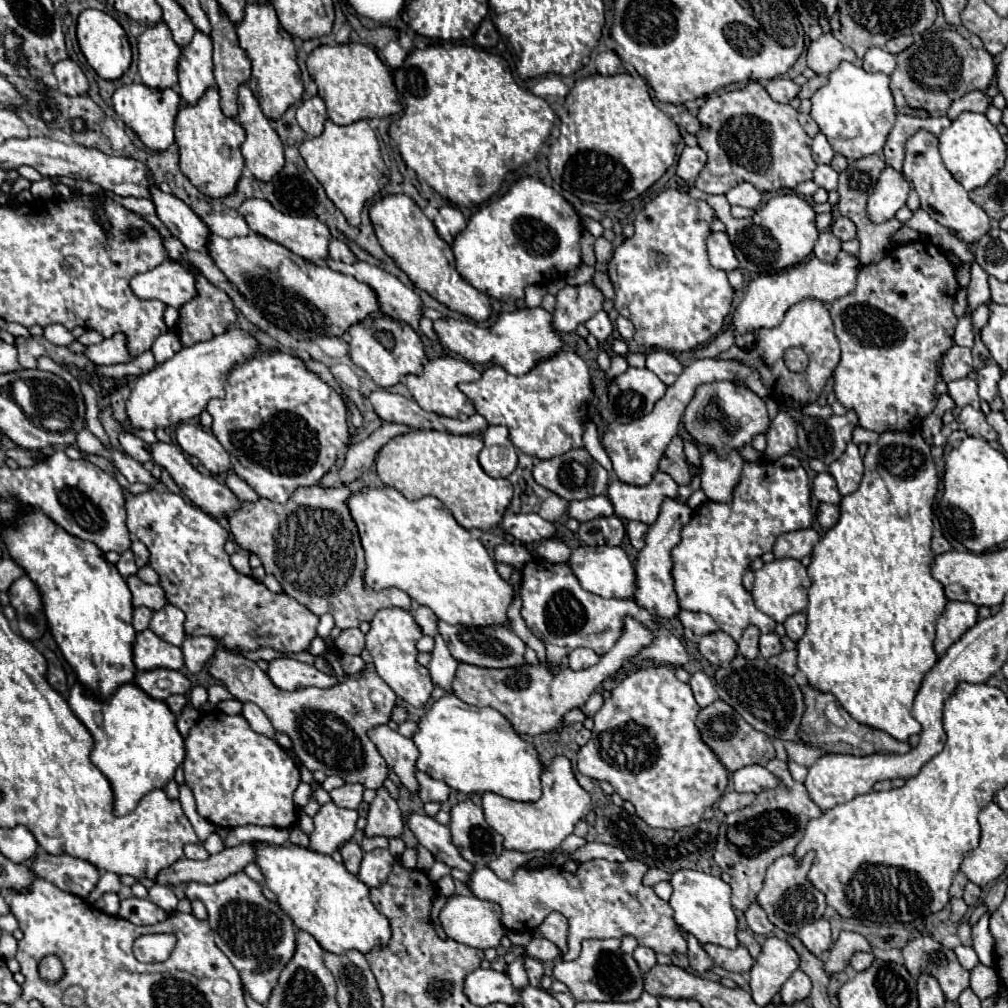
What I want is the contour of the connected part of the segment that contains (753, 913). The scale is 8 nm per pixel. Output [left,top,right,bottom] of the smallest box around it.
[746,902,774,936]

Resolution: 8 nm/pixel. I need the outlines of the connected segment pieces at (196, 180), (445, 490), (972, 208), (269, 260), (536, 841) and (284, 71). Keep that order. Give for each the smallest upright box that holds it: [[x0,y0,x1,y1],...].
[[176,88,246,198],[376,430,512,530],[904,128,990,244],[208,234,378,340],[482,756,590,852],[236,2,304,118]]

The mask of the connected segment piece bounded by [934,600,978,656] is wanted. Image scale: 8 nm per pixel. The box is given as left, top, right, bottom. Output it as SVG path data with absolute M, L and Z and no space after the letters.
M948 602L946 610L936 622L934 650L942 656L966 630L970 630L978 620L978 606L972 602Z

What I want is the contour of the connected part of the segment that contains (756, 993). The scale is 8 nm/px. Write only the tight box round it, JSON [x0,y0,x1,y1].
[750,936,800,1006]

